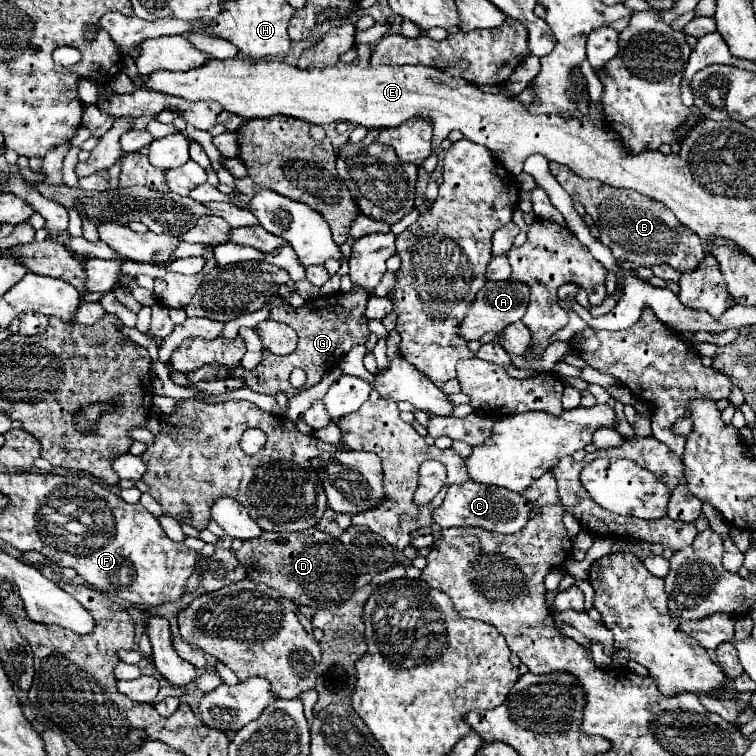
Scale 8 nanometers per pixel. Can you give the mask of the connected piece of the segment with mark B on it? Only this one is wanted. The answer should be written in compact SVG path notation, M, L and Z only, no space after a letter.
M551 163L551 173L573 197L573 201L579 201L587 209L587 215L591 215L593 223L601 231L601 243L611 247L611 253L615 255L621 269L633 271L639 267L665 263L679 273L687 273L697 269L697 265L703 261L701 239L693 231L687 231L687 227L683 227L675 215L663 207L663 203L657 203L631 189L613 189L593 179L587 181L559 163Z

